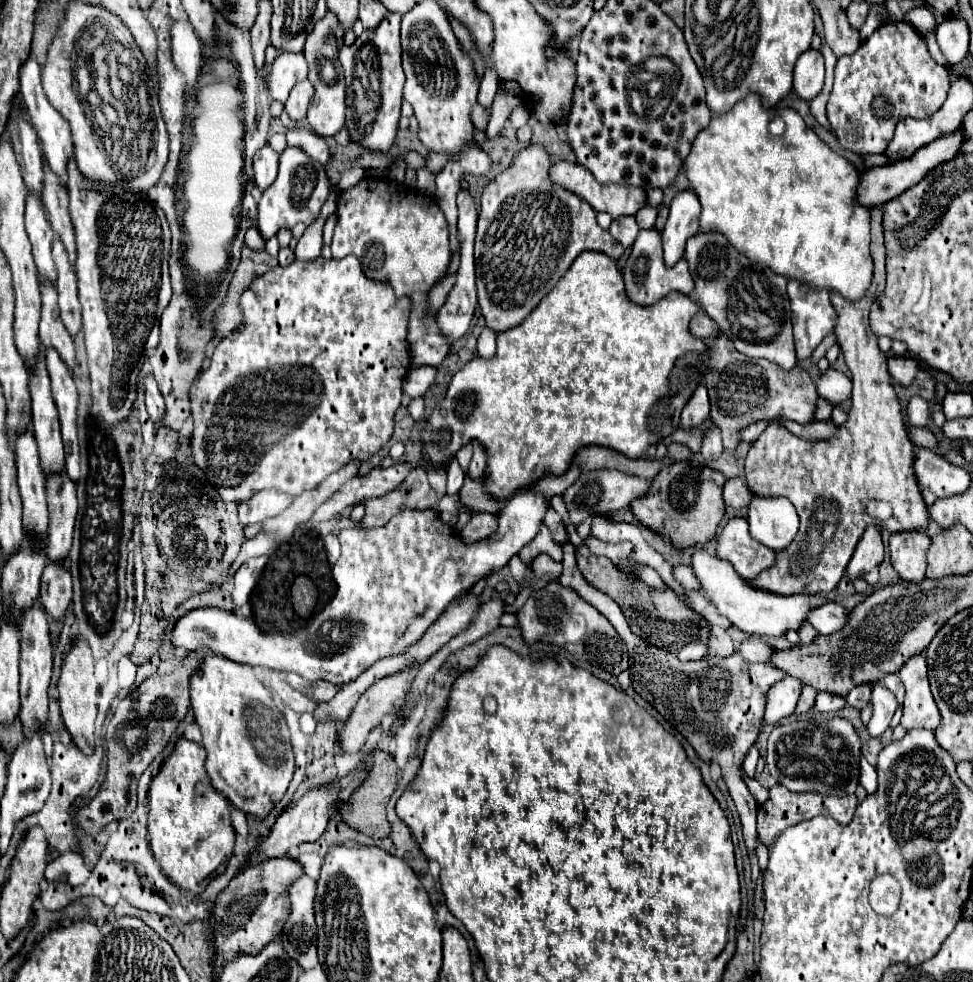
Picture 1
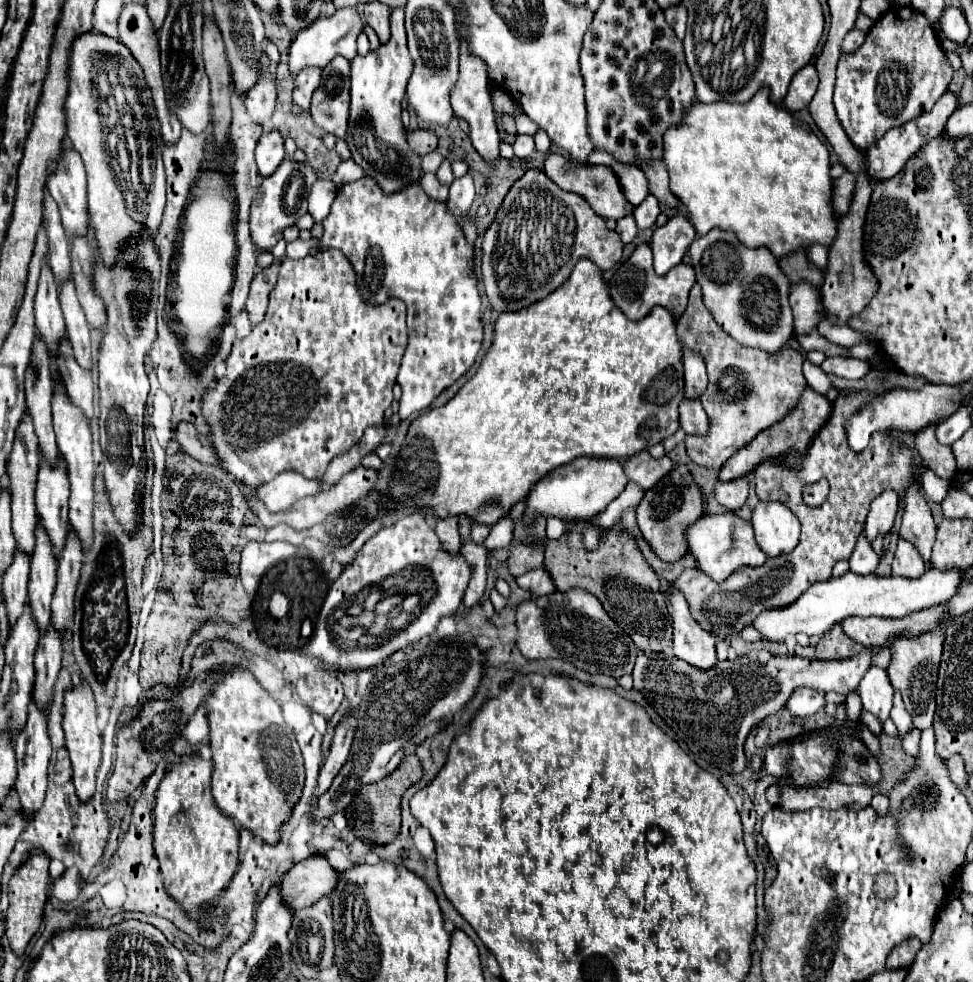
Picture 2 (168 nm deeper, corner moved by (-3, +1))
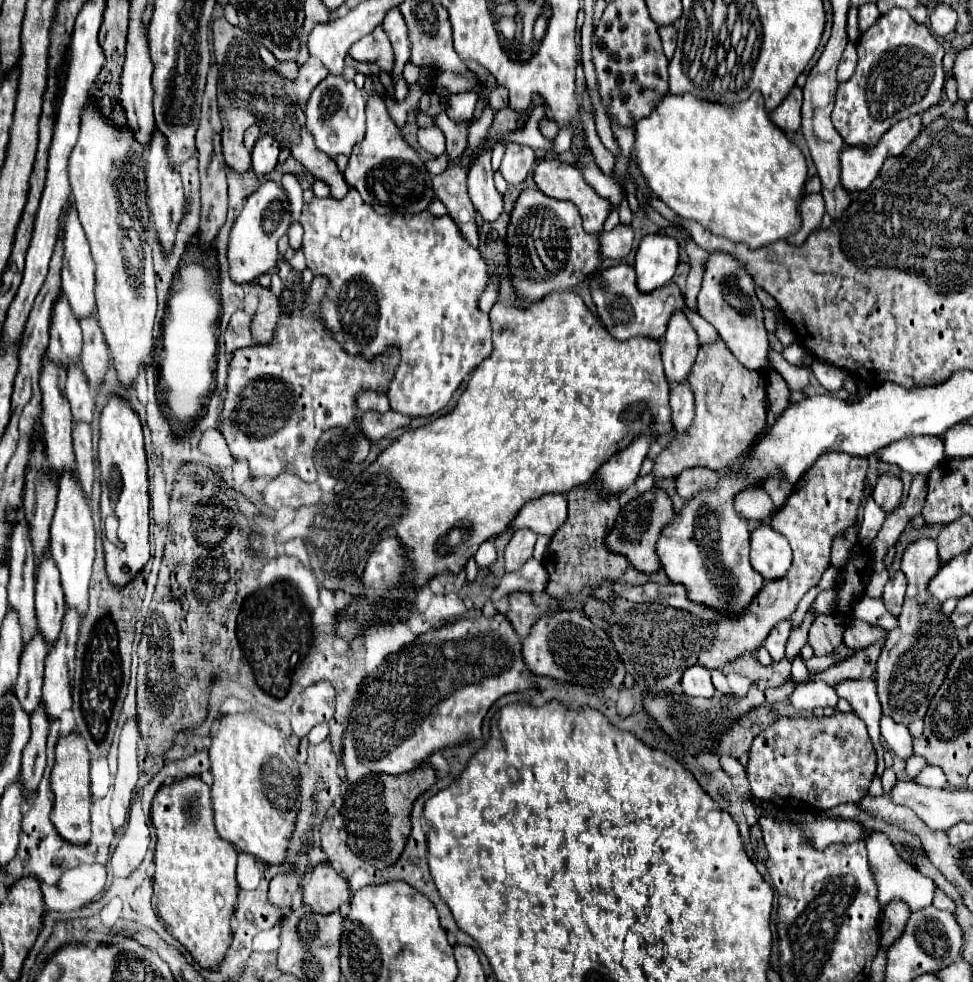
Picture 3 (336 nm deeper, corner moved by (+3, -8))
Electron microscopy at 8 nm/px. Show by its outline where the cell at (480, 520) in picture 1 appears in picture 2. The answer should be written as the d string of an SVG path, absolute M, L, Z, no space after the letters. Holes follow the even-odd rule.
M502 516L500 522L496 522L490 528L490 534L484 540L486 550L498 550L498 548L508 548L512 540L512 520L508 516Z

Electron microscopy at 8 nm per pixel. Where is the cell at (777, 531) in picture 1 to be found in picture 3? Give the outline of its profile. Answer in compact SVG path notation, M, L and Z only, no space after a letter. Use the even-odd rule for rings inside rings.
M760 525L752 533L750 563L766 581L782 579L792 565L792 551L788 539L776 533L772 527Z

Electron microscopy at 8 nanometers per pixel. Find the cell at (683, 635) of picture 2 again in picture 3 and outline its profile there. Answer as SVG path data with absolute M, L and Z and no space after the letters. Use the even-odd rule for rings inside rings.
M694 665L688 667L682 675L682 683L680 683L682 691L690 697L704 697L704 699L712 699L716 695L716 689L712 685L710 679L710 671L706 667Z

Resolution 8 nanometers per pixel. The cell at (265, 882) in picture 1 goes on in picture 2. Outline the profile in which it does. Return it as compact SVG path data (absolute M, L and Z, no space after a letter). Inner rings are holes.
M310 856L294 864L282 876L280 894L286 906L296 912L314 904L318 898L328 896L334 890L336 880L338 872L322 856Z

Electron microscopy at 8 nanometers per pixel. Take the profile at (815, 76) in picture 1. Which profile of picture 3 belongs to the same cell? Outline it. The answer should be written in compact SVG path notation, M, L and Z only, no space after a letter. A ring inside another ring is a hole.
M794 87L790 95L782 101L782 105L770 113L770 119L784 133L794 133L800 129L800 111L802 111L802 89Z

